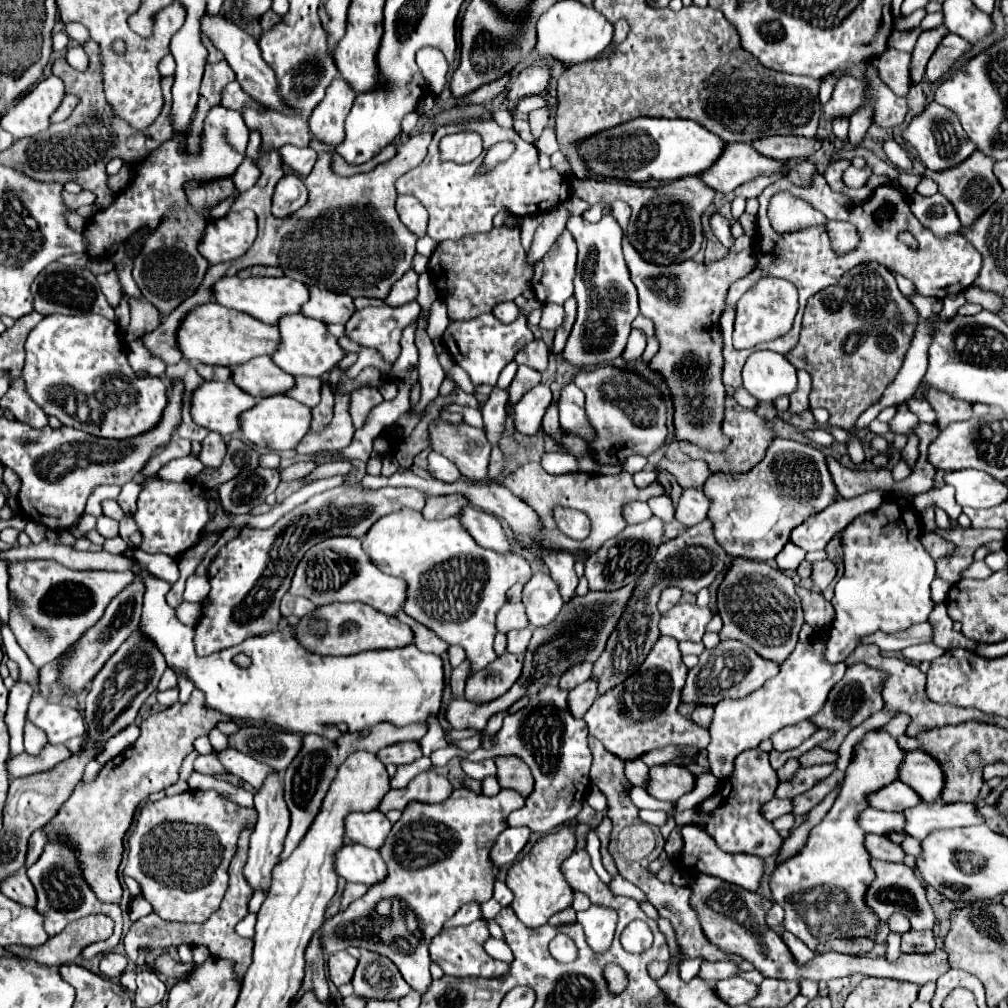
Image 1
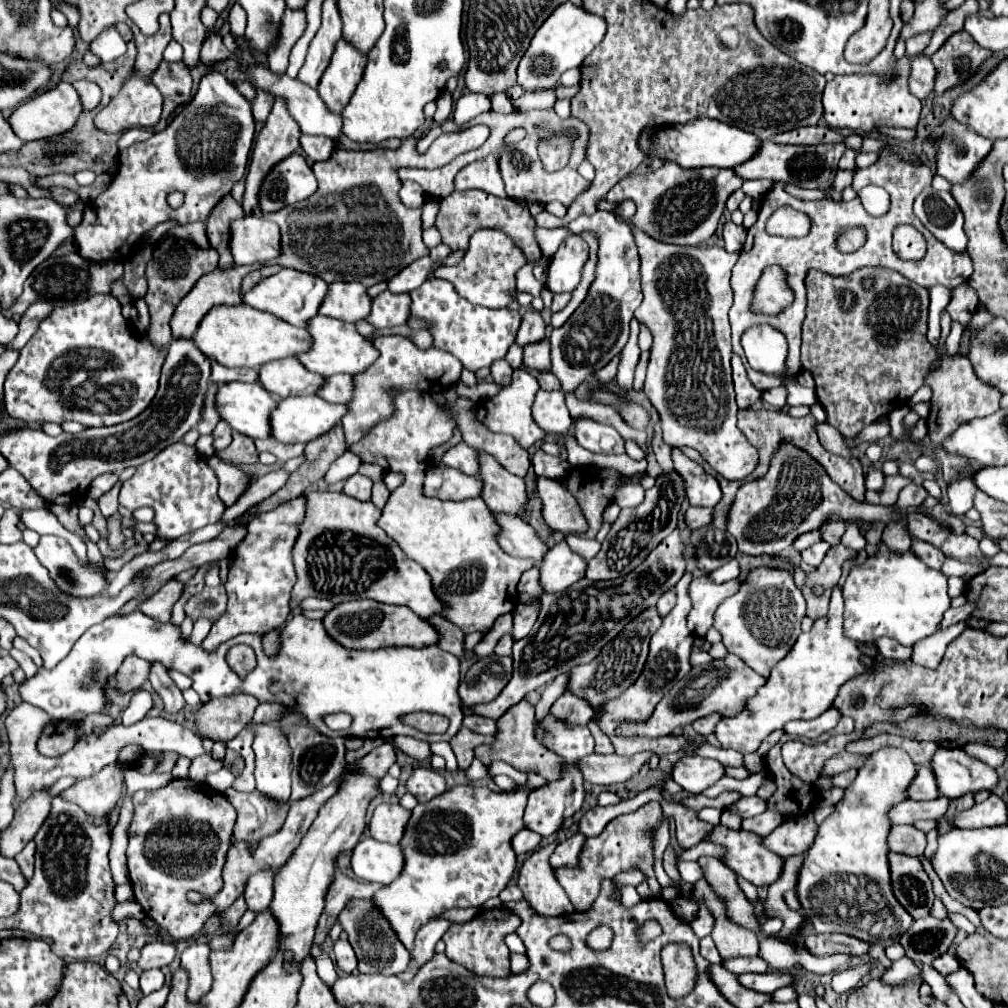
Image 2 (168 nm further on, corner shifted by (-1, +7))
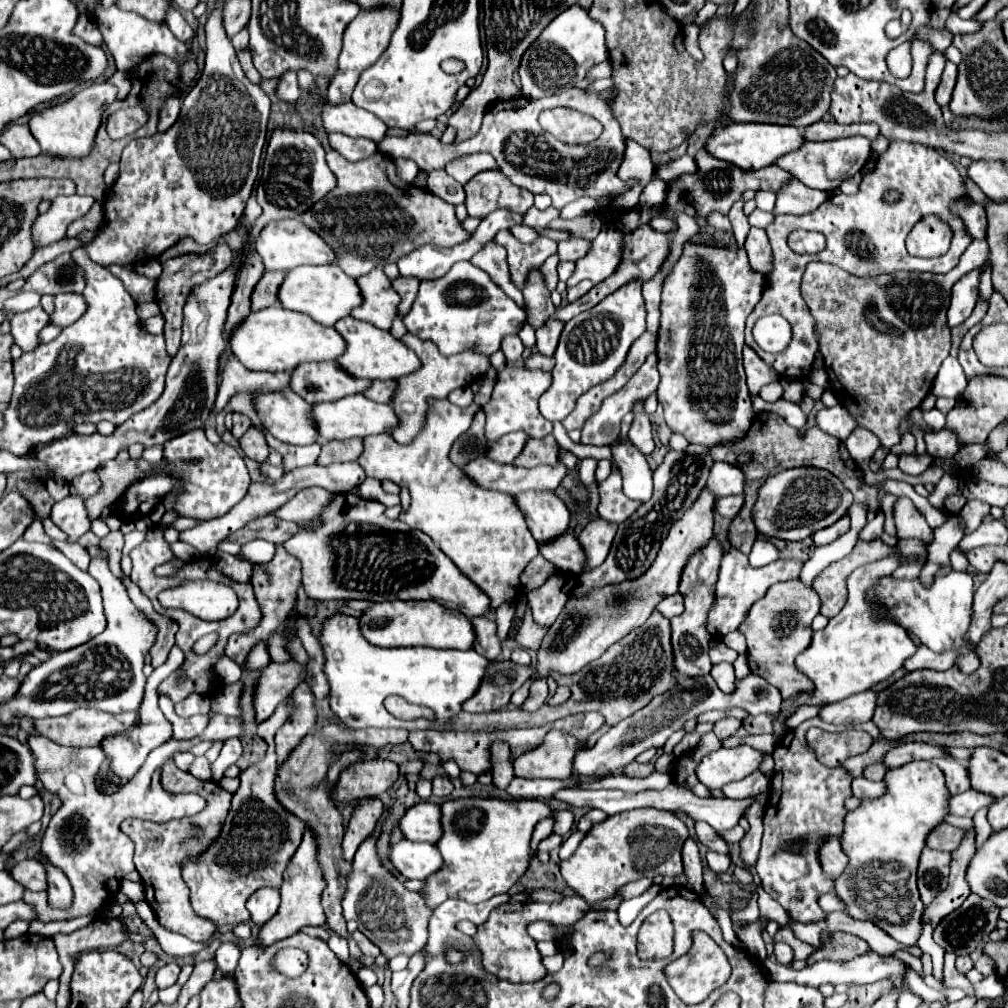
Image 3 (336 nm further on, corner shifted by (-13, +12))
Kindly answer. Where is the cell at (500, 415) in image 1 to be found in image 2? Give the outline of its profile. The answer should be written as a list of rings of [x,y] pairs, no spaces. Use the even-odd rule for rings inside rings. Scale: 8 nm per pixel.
[[[497,359],[495,363],[491,363],[491,375],[493,375],[495,383],[507,387],[511,383],[511,373],[513,373],[513,369],[505,359]]]

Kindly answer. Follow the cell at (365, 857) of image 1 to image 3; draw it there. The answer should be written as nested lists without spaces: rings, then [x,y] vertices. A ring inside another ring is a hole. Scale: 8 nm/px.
[[[401,840],[389,846],[389,860],[405,878],[425,880],[429,874],[437,872],[443,864],[441,854],[435,844]]]

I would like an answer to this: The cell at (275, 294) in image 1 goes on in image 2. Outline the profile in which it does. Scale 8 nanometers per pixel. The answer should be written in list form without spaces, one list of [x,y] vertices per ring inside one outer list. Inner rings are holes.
[[[283,267],[277,275],[263,279],[259,285],[255,285],[251,291],[247,291],[243,301],[247,305],[251,305],[259,311],[267,311],[295,327],[307,327],[307,321],[319,313],[319,307],[327,295],[327,291],[329,291],[329,283],[325,283],[317,275]]]

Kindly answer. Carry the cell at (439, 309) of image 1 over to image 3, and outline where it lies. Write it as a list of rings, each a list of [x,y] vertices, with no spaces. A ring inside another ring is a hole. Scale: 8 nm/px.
[[[405,334],[401,342],[417,354],[421,366],[413,374],[405,374],[403,378],[397,378],[395,396],[391,398],[391,408],[397,414],[397,426],[391,430],[391,436],[397,442],[411,442],[411,438],[415,438],[415,434],[421,430],[423,414],[427,410],[427,398],[447,398],[451,390],[469,386],[475,380],[479,380],[479,376],[483,376],[491,364],[489,358],[479,358],[479,354],[455,354],[447,358],[439,352],[439,348],[433,342],[423,342],[413,334]]]

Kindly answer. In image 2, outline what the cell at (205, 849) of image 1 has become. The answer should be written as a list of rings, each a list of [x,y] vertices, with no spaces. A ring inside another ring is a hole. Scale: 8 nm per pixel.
[[[173,779],[169,785],[155,791],[137,791],[133,799],[139,799],[135,805],[151,805],[149,811],[135,811],[131,823],[131,837],[127,849],[127,865],[129,879],[135,893],[135,899],[143,907],[145,915],[155,921],[161,931],[167,931],[175,941],[197,937],[205,925],[205,921],[215,913],[215,905],[201,903],[193,905],[187,901],[187,891],[199,891],[207,897],[217,895],[223,887],[221,871],[225,865],[225,855],[231,845],[233,825],[235,825],[235,807],[227,801],[227,797],[205,783],[195,783],[191,779]]]

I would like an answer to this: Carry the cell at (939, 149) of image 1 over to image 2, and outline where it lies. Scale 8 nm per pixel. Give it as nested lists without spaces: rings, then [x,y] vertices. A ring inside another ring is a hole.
[[[953,117],[945,119],[939,133],[939,141],[933,143],[937,151],[937,173],[953,185],[963,185],[989,155],[993,141],[977,135]]]

